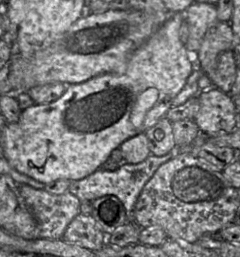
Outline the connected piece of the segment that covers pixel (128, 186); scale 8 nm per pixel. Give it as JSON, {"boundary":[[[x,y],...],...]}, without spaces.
{"boundary":[[[176,146],[171,152],[164,156],[155,156],[150,154],[150,156],[148,156],[141,163],[131,164],[124,161],[121,166],[115,171],[107,171],[99,168],[83,179],[70,181],[69,191],[73,195],[75,195],[81,202],[92,202],[93,200],[105,195],[114,195],[123,203],[128,215],[128,221],[130,221],[136,201],[144,185],[151,179],[156,170],[163,163],[178,156],[179,154],[179,147]]]}

